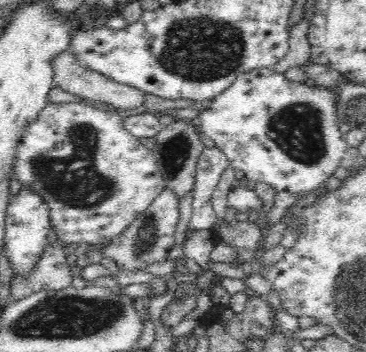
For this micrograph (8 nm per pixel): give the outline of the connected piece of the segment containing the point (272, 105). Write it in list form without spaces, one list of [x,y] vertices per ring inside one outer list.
[[[259,68],[253,71],[242,73],[237,81],[234,81],[226,91],[220,93],[216,99],[212,100],[208,109],[198,115],[193,121],[196,128],[206,137],[214,140],[216,147],[218,147],[228,159],[229,166],[234,169],[243,171],[243,175],[248,180],[257,182],[264,182],[271,185],[276,191],[287,191],[290,193],[300,193],[300,191],[308,192],[316,190],[316,187],[323,187],[324,182],[333,176],[336,168],[340,166],[341,161],[345,157],[349,146],[344,140],[342,133],[340,133],[340,119],[338,117],[338,102],[340,97],[339,93],[333,94],[327,89],[322,90],[320,87],[308,87],[305,83],[296,83],[296,81],[288,81],[282,73],[276,73],[271,68]]]

